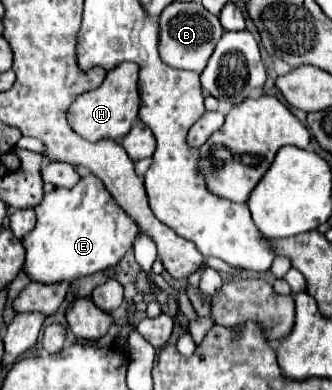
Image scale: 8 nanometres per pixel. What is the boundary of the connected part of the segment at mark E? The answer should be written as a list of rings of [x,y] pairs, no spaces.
[[[96,175],[82,177],[72,189],[56,187],[44,195],[34,211],[38,215],[36,229],[22,241],[26,247],[24,271],[32,281],[40,283],[74,281],[114,267],[132,249],[140,233],[138,225],[118,207]]]

